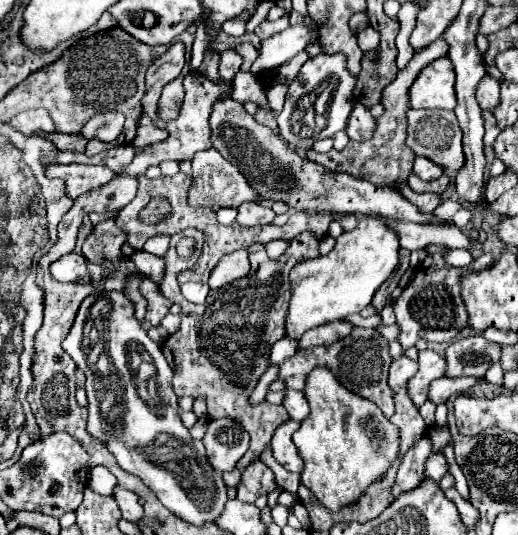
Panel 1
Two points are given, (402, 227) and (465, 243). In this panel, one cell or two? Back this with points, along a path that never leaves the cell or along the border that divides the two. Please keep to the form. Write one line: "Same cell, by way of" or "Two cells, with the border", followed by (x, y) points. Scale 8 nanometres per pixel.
Same cell, by way of (433, 232)

